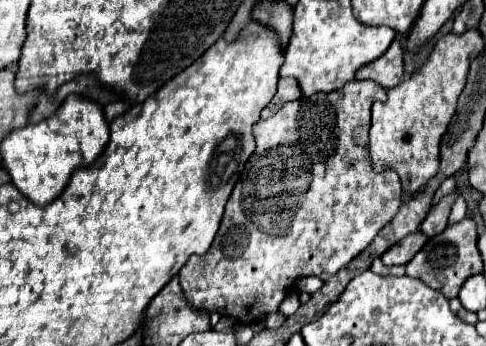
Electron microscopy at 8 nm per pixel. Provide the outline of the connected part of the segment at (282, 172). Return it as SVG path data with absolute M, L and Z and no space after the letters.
M353 81L347 83L341 91L333 91L333 93L315 93L309 99L297 99L291 103L285 103L273 117L269 119L261 119L255 127L253 127L253 135L255 135L255 153L253 157L245 163L245 169L237 181L237 185L233 187L233 193L227 201L225 207L225 215L221 221L221 227L215 235L215 241L211 245L211 249L205 255L193 255L187 265L179 271L179 281L183 287L183 293L187 297L189 303L193 303L193 307L197 309L205 309L209 313L217 311L223 317L235 317L239 319L243 325L253 323L253 319L259 319L263 315L275 313L279 309L279 303L285 299L285 295L293 289L295 281L299 277L307 277L307 275L315 275L321 281L327 281L329 277L333 277L339 269L343 269L351 259L355 259L373 239L375 235L397 215L401 203L403 203L403 191L401 191L401 181L399 175L395 171L383 171L383 173L375 173L371 169L369 163L369 127L371 127L371 105L375 101L385 101L387 91L373 83L373 81Z

